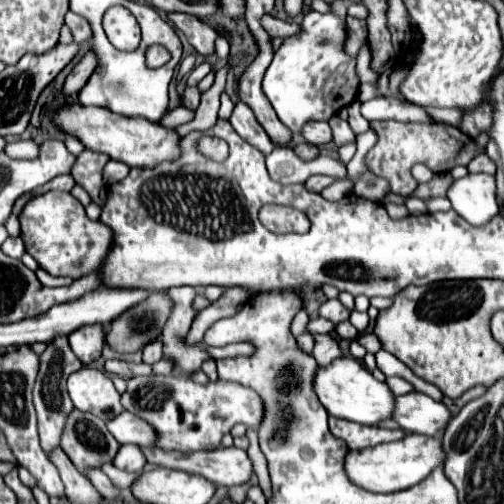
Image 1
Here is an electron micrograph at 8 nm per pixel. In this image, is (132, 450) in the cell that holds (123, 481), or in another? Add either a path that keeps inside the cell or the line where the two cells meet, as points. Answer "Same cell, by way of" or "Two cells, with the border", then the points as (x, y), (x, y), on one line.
Two cells, with the border (112, 462), (112, 464), (115, 467), (117, 467), (117, 469), (126, 472), (140, 472)

